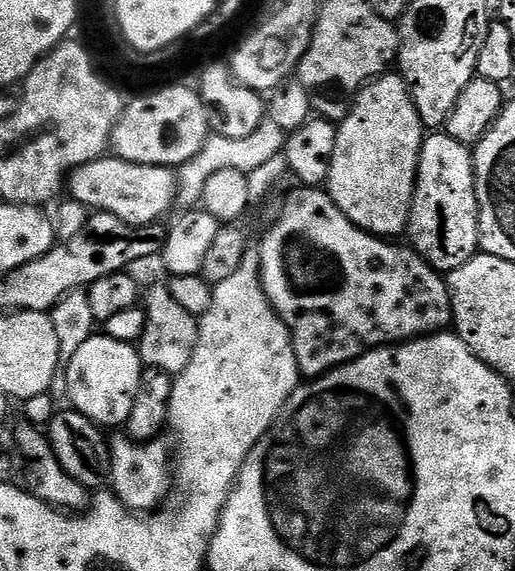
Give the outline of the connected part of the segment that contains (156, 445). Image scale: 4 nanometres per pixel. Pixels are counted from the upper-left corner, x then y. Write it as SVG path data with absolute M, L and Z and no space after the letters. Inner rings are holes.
M119 435L110 446L110 480L115 497L131 511L154 511L165 502L172 493L172 449L165 445L165 440L135 441L133 437Z

